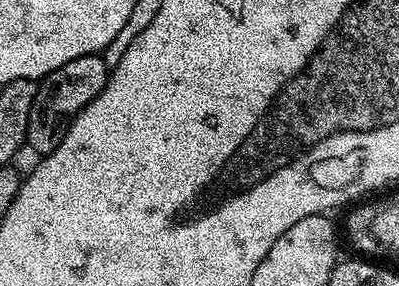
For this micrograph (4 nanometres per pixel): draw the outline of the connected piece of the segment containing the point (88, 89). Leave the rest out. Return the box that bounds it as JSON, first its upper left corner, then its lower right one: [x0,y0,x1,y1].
[25,54,107,156]

